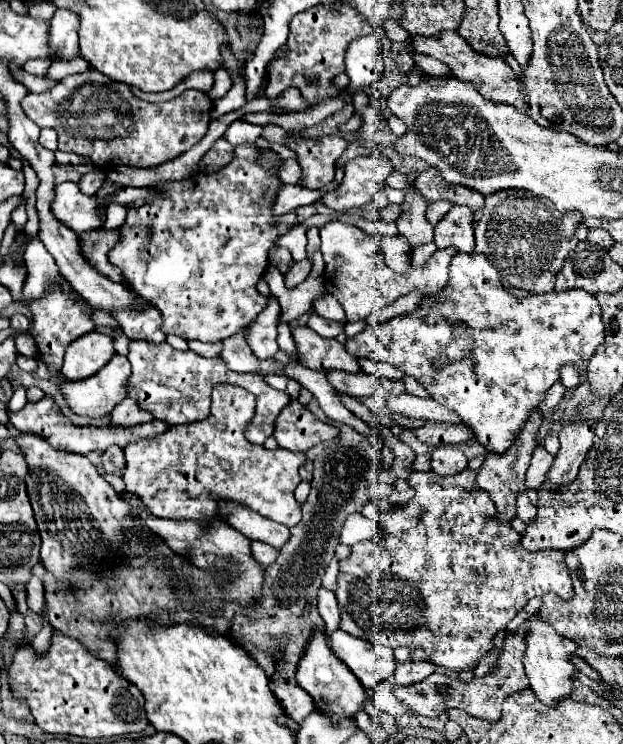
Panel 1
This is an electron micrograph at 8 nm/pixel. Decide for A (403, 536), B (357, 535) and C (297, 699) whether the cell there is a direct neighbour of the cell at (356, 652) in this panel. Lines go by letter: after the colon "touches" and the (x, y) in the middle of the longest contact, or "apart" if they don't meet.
A: touches (372, 642)
B: apart
C: apart

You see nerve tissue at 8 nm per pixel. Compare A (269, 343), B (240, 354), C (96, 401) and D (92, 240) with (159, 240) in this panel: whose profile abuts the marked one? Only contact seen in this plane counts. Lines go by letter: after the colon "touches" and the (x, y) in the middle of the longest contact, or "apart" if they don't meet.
A: touches (259, 313)
B: touches (234, 334)
C: apart
D: touches (112, 262)

